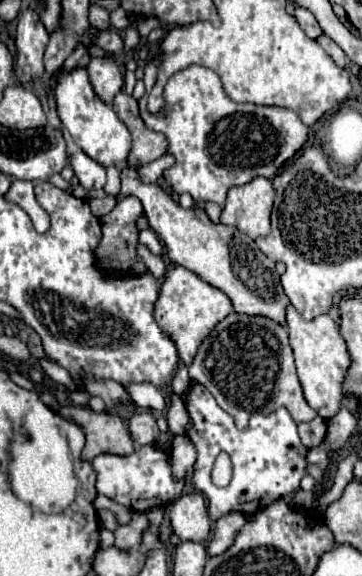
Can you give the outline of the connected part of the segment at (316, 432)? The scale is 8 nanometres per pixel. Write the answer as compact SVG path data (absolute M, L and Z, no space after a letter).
M315 417L309 423L299 423L299 437L307 449L319 447L325 441L325 435L327 435L327 421L321 417Z

